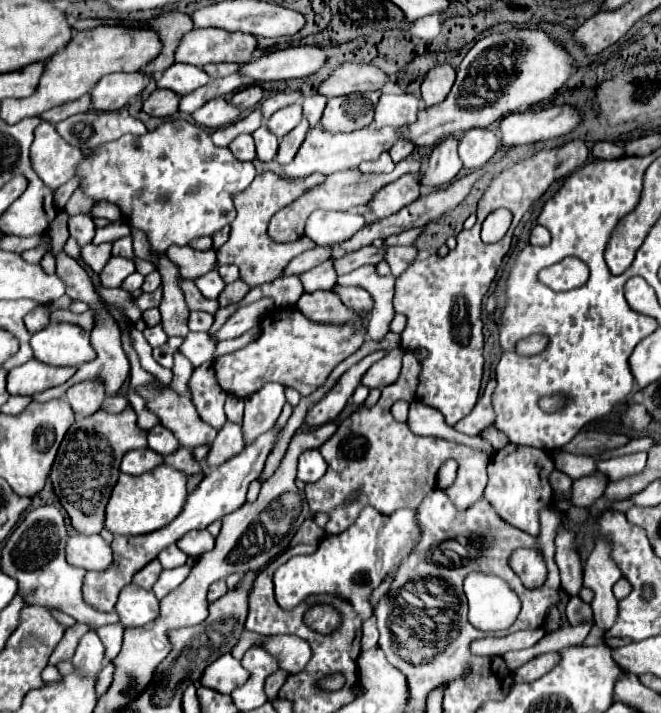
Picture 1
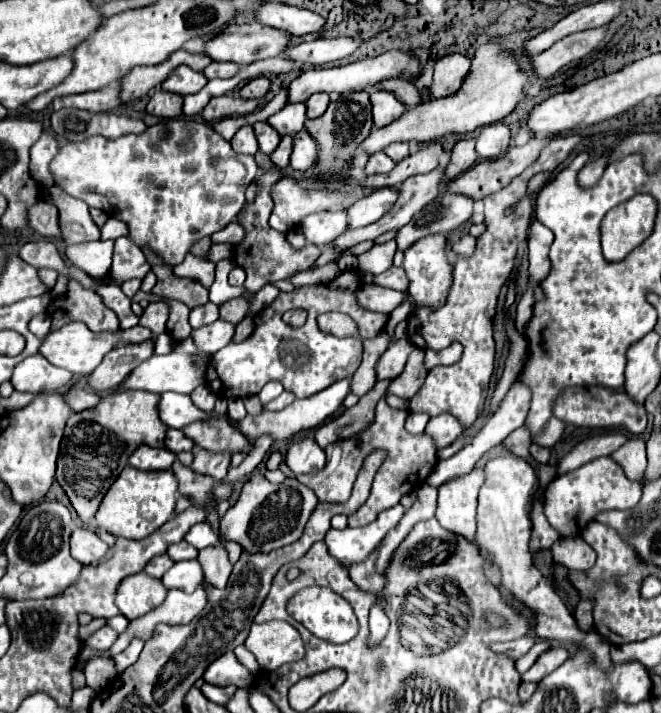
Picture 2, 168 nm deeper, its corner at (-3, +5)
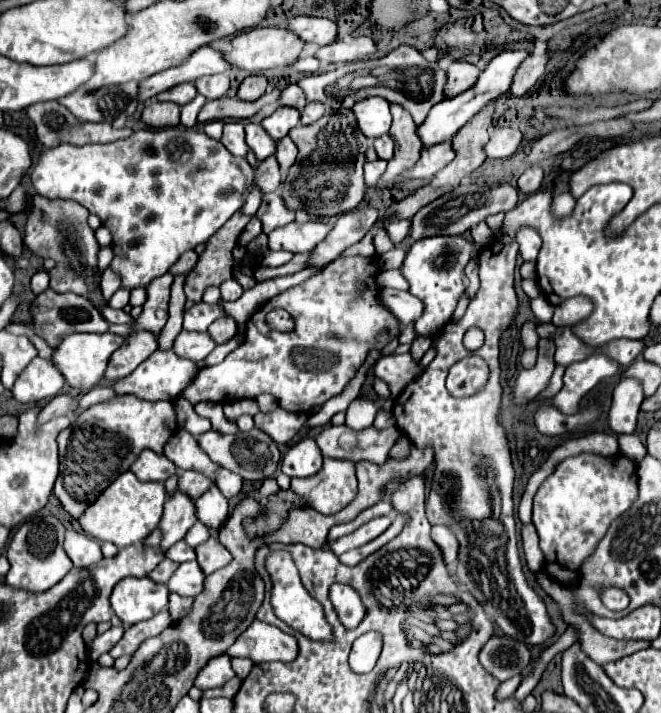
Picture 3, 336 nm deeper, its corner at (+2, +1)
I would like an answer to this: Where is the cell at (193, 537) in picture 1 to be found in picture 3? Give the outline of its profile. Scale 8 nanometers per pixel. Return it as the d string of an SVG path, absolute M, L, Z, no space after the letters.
M196 522L196 524L188 530L188 534L184 536L184 540L186 540L192 548L196 548L196 546L202 544L204 540L208 540L208 536L210 536L208 528L206 528L202 522Z

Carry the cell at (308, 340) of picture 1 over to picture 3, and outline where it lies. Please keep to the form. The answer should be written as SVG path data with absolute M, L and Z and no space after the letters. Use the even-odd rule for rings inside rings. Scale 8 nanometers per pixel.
M346 256L328 264L328 268L318 270L306 282L274 296L248 320L244 342L234 352L230 352L220 364L202 368L194 376L194 380L184 388L182 398L186 398L190 404L198 404L204 400L224 404L230 400L272 394L278 400L278 404L288 412L310 412L314 406L322 406L332 396L338 396L356 376L360 366L366 362L368 352L382 350L390 340L394 340L400 334L400 322L378 300L380 294L380 286L376 282L378 272L380 266L376 256L370 258ZM272 308L284 308L286 312L290 312L290 316L294 318L292 332L276 332L266 326L264 318Z

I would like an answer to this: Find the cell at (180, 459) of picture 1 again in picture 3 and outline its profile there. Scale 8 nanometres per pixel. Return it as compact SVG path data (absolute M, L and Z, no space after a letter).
M176 492L174 496L170 496L164 504L164 514L158 524L162 532L160 550L166 552L172 544L182 540L194 522L196 522L194 502L182 492Z

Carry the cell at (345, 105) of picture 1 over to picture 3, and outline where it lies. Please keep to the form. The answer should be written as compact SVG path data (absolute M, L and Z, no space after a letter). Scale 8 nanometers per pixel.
M338 110L320 118L310 126L298 124L288 134L298 146L298 158L290 166L288 176L284 180L284 204L288 210L308 210L312 216L340 216L344 212L354 210L364 198L364 152L366 152L366 136L358 130L356 118L352 110Z

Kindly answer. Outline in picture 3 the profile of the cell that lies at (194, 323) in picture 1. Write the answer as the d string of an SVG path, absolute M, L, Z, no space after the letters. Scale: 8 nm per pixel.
M198 302L192 308L188 308L184 314L184 330L206 332L208 326L218 318L228 318L228 314L224 312L224 308L220 304Z

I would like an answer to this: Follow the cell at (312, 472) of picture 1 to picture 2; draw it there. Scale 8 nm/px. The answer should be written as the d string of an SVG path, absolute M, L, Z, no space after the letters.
M305 438L289 448L285 462L295 474L317 472L325 466L325 452L313 438Z

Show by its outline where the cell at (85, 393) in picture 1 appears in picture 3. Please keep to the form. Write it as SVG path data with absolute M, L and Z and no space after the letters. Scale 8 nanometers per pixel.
M146 330L132 332L124 340L124 344L112 354L112 360L110 360L108 372L106 372L106 380L116 382L116 380L132 374L136 370L136 366L140 362L144 362L156 348L158 348L158 344L156 344L156 336L152 332L146 332Z

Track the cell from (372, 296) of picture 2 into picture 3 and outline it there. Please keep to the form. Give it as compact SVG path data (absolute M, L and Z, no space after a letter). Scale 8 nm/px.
M384 288L380 292L380 302L390 308L390 312L400 320L402 326L412 324L420 318L424 312L424 304L412 296L410 292L404 290L394 290L394 288Z

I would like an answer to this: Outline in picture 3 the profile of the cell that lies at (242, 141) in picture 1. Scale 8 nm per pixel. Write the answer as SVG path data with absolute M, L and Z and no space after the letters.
M228 122L228 124L224 124L224 134L222 134L220 142L234 156L246 156L248 150L250 150L246 140L244 140L244 124L242 122Z

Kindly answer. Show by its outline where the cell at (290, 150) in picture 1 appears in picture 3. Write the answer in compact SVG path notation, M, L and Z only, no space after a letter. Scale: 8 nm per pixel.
M274 156L258 162L258 166L256 166L256 186L260 188L262 194L278 190L278 186L280 186L280 170L278 170L278 164L276 164Z

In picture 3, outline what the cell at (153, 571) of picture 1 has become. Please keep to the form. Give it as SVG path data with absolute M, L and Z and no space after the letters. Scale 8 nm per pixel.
M164 558L148 576L150 576L154 582L166 582L166 580L170 580L170 576L178 570L178 566L180 566L180 564Z

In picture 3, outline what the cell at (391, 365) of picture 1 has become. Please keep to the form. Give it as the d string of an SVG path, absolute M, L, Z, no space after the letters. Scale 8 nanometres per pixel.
M406 352L406 354L392 354L392 356L386 356L386 358L380 358L376 362L376 368L374 368L374 374L380 376L390 386L392 398L396 398L422 372L424 370L422 370L420 362L414 360L410 356L410 352Z

